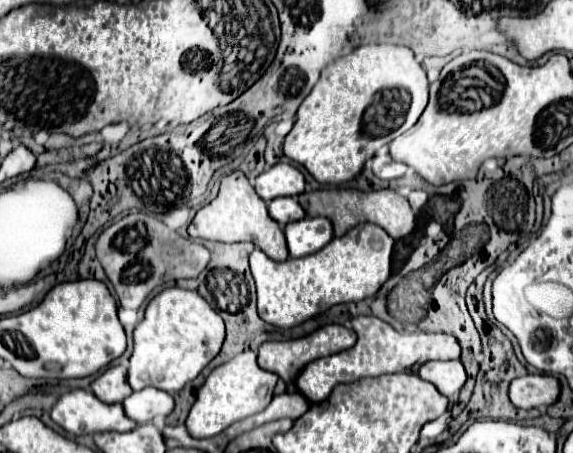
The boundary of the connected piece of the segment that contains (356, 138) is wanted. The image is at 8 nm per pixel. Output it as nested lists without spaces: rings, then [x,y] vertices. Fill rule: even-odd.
[[[371,43],[361,45],[353,51],[345,51],[335,59],[335,63],[331,63],[321,71],[321,77],[315,83],[313,91],[301,103],[297,111],[297,121],[283,141],[283,153],[291,161],[303,165],[319,183],[339,185],[351,181],[363,169],[365,161],[375,155],[379,147],[395,139],[397,129],[401,135],[417,123],[427,105],[427,87],[429,87],[427,75],[409,47]]]

